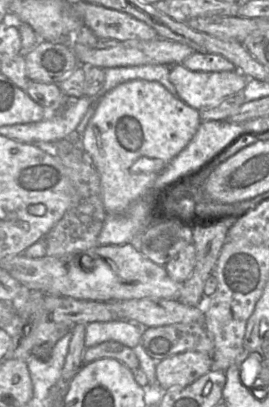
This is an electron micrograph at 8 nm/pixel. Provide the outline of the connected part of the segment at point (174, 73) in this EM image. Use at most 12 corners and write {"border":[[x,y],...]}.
{"border":[[170,66],[177,96],[196,110],[242,92],[239,70]]}

